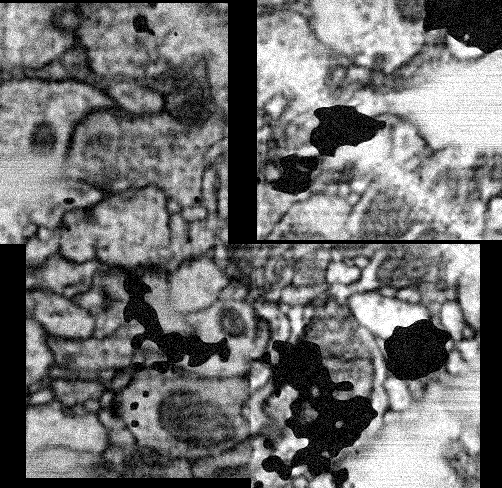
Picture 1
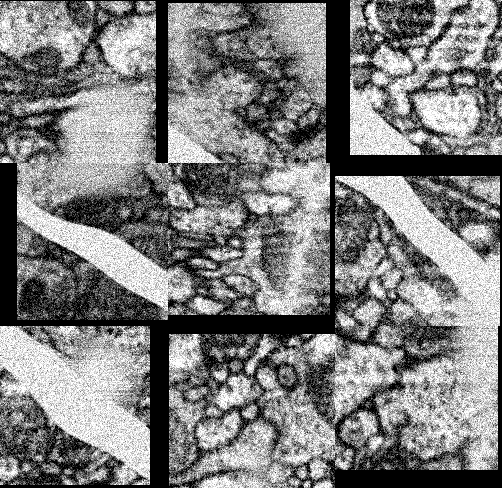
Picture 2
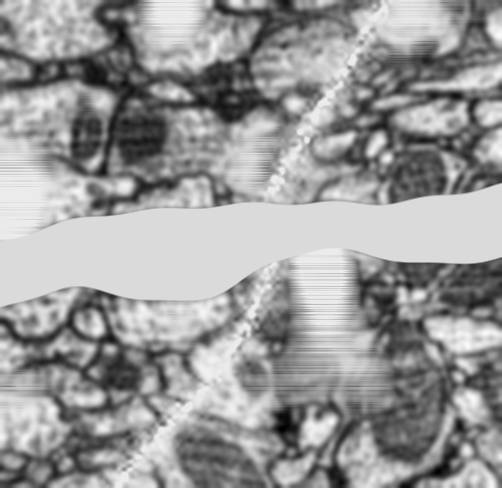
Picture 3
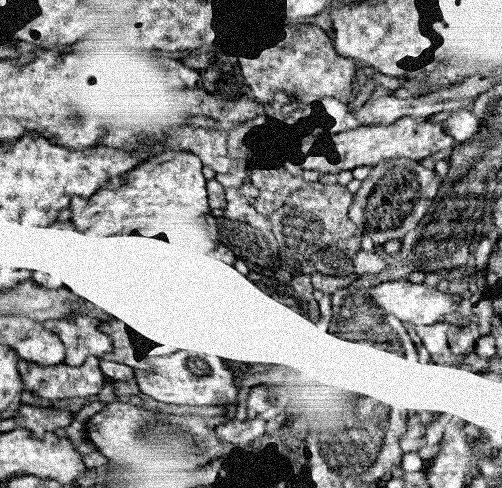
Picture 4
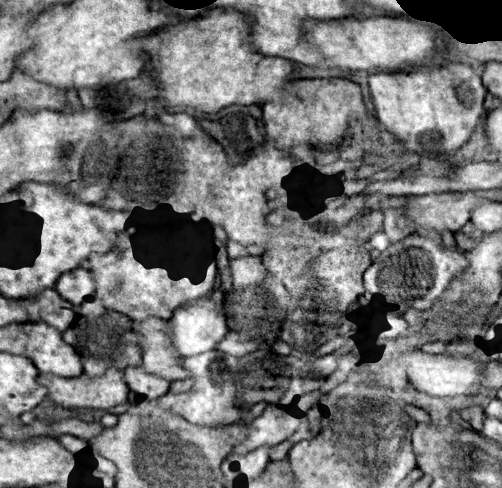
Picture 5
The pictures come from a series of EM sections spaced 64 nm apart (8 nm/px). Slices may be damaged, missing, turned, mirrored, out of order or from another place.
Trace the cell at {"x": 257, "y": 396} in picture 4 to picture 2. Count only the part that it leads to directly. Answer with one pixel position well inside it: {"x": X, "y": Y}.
{"x": 240, "y": 391}

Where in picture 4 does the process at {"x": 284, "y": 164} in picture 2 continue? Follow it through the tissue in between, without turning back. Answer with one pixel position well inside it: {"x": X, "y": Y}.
{"x": 117, "y": 333}

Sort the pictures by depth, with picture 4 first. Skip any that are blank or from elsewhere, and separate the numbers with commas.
4, 1, 3, 5, 2

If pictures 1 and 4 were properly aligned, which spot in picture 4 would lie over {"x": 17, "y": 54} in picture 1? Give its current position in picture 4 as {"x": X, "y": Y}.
{"x": 50, "y": 30}

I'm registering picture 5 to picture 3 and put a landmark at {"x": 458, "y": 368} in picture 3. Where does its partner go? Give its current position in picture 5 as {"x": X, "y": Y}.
{"x": 423, "y": 409}

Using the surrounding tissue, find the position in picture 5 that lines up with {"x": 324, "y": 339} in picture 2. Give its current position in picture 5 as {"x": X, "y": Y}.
{"x": 358, "y": 384}

